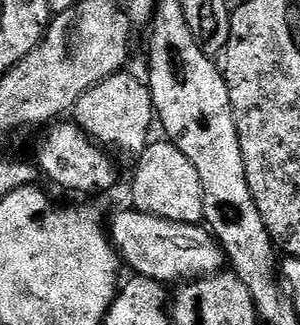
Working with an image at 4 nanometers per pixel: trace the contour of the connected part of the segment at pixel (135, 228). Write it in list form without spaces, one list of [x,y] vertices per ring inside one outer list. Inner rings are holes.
[[[127,209],[116,212],[111,219],[109,216],[108,238],[118,252],[121,262],[125,266],[127,263],[134,275],[143,275],[163,285],[214,275],[224,267],[221,243],[205,226],[197,223],[168,221],[164,217]]]

